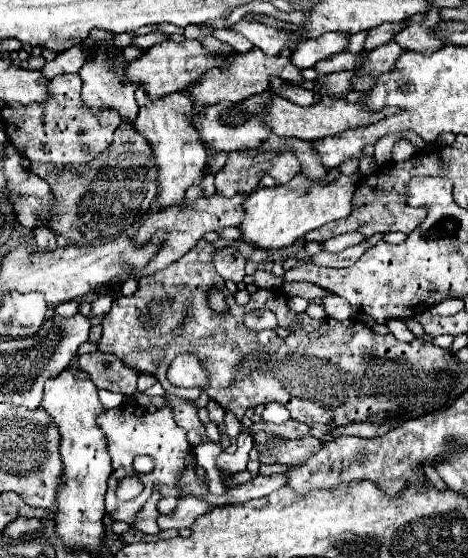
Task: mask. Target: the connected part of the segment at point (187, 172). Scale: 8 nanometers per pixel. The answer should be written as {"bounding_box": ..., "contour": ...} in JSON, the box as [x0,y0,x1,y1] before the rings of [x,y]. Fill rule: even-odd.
{"bounding_box":[134,88,208,210],"contour":[[[142,88],[136,90],[136,102],[140,106],[140,114],[134,122],[134,128],[138,128],[138,132],[150,144],[154,152],[154,164],[158,168],[158,210],[180,206],[184,200],[184,192],[202,180],[202,172],[208,160],[204,146],[198,142],[198,138],[194,138],[194,130],[186,126],[186,118],[192,114],[192,102],[182,92],[174,92],[166,98],[160,98],[158,102],[150,102],[142,94]]]}

